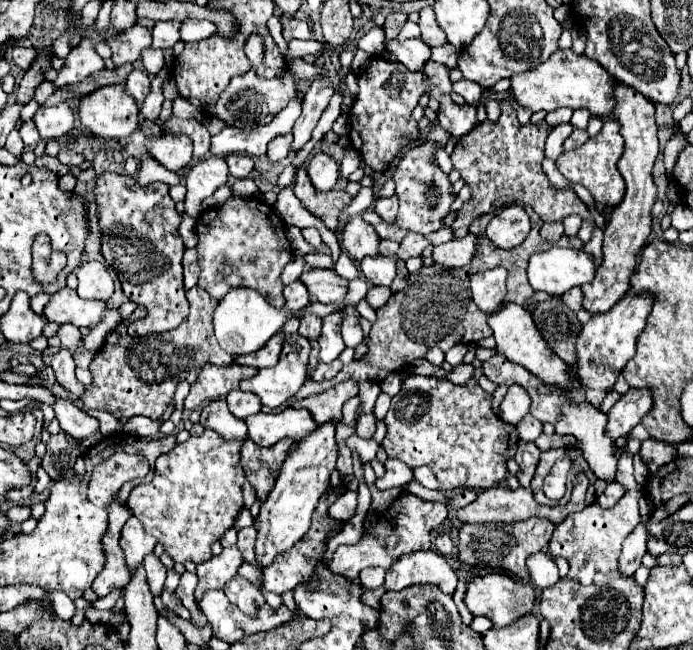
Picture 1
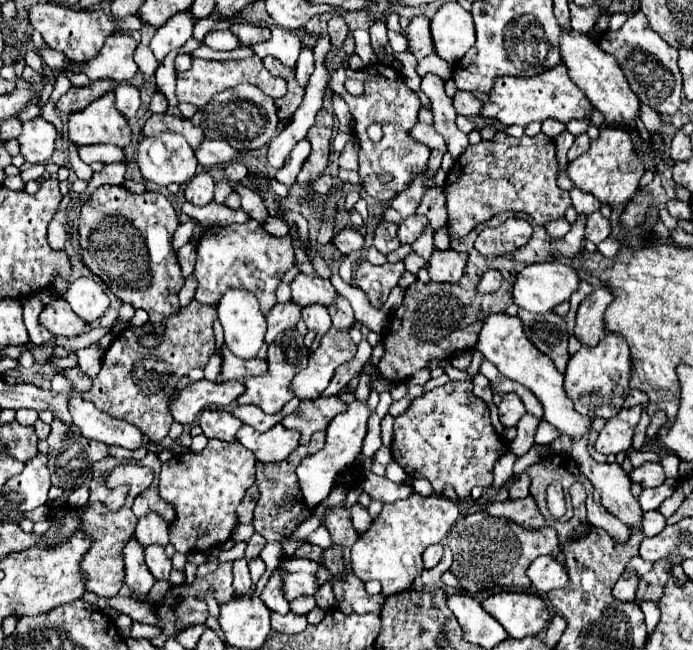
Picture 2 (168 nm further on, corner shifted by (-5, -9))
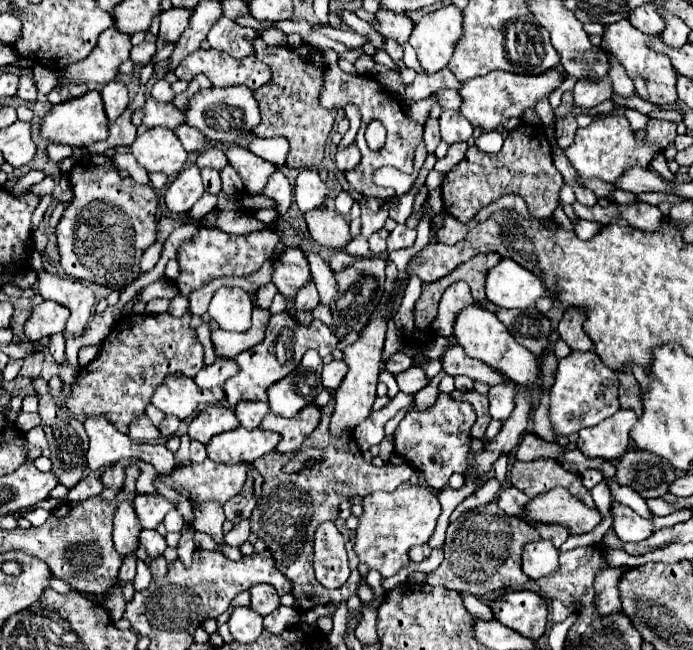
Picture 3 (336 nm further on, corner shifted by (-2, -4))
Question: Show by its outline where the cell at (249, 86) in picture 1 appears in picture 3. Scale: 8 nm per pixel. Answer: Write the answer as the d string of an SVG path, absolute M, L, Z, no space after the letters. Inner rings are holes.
M230 86L230 88L208 88L196 92L184 110L186 124L198 128L208 140L222 142L222 144L236 144L244 138L250 138L250 130L260 122L260 110L254 98L254 92L244 86Z

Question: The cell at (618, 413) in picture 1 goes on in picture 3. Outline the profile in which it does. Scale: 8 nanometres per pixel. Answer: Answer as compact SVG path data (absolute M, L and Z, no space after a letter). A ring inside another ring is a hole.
M618 410L614 416L602 420L592 428L578 432L578 450L588 458L616 460L628 448L628 432L636 424L634 410Z

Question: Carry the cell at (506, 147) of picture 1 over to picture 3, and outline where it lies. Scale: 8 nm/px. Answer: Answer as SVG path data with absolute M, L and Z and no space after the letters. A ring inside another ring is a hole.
M520 124L506 136L498 154L486 154L476 146L470 146L464 160L444 176L442 198L446 212L460 222L472 220L482 206L498 200L504 194L522 196L528 204L528 212L534 218L550 218L558 206L558 192L562 184L562 174L552 164L552 148L546 134L540 134L536 126Z

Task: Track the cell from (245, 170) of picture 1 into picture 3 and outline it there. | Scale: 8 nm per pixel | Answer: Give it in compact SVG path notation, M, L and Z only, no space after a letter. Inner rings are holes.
M206 148L204 152L198 154L198 158L194 160L194 164L198 168L206 168L208 166L208 168L220 170L220 168L224 168L228 164L228 160L226 160L226 156L224 156L222 150L218 150L218 148Z

